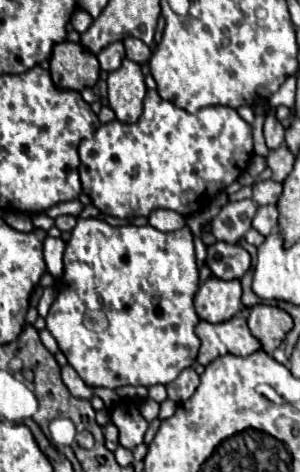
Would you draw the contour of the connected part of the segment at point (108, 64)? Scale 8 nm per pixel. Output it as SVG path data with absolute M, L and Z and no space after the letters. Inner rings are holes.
M114 42L114 44L106 46L106 48L98 54L100 68L106 70L106 72L112 72L112 70L120 68L122 58L124 58L124 44L122 44L122 42Z

